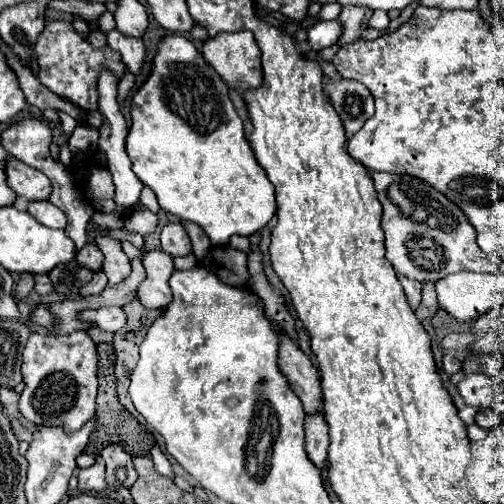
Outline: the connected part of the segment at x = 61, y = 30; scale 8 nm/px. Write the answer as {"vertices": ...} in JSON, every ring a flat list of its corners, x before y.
{"vertices":[[53,21,47,23,43,33,39,35,37,43,35,43,35,51,39,57,39,81,49,87,53,93,57,93,59,97,65,97,73,103,77,103,81,109,91,111,97,109,97,77,101,73,101,69,111,69,117,77,123,75,123,61,121,61,121,53,113,51,111,47,103,47,103,49,93,49,87,39,79,37,71,23,61,23,61,21]]}

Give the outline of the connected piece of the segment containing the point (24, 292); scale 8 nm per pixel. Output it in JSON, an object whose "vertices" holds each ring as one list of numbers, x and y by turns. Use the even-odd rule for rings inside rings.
{"vertices":[[21,273,21,275,19,275,19,283,17,283,17,287,15,287,15,297,17,297,17,299,25,299,25,297,29,295,29,291,33,289,33,285,35,285,33,275,31,275,31,273]]}

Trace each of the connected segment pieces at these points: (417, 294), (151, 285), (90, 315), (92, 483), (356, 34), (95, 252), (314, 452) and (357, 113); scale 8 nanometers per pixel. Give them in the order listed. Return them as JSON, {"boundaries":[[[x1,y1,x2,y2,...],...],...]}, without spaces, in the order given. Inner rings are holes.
{"boundaries":[[[399,277,403,289,405,289,405,295,409,299,409,305,415,309,421,301,421,283,419,281,409,281,407,277]],[[149,251,143,257,147,279,137,289,137,299,147,309,165,309,171,301,169,277,175,271,173,257,163,251]],[[105,307,105,309,95,309,95,311,81,311,77,313,79,321,91,323,93,327,109,333,117,333,119,329,125,327,125,313,121,307]],[[97,457,95,465,79,471,79,491,81,493,99,493,99,491,105,491,105,489,107,489,105,461,101,457]],[[345,5,345,9,341,9,337,21,341,23,341,37,337,41,339,47,353,43,355,39,361,37,361,33,365,31,369,19,371,19,371,9,359,9,353,5]],[[87,243,83,249,77,251,77,263,91,271,97,271,97,269,101,269,103,253,101,253,101,249,97,249,95,243]],[[321,411,305,415,305,435,307,435,305,447,307,447,309,459,317,467,323,467,323,463,327,459,327,447,329,447,329,431,327,429,329,427,327,427,327,421]],[[329,81,323,85,331,105,343,121,347,137,353,137,373,115,373,97,359,81]]]}

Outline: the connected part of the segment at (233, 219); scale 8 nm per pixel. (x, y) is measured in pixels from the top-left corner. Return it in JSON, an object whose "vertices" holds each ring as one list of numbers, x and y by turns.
{"vertices":[[185,35,159,39,153,69,131,97,131,127,125,143,135,175,155,191,159,207,181,221,201,225,213,245,227,245,231,235,249,237,275,215,273,185,251,151,243,121,229,99,229,87]]}

